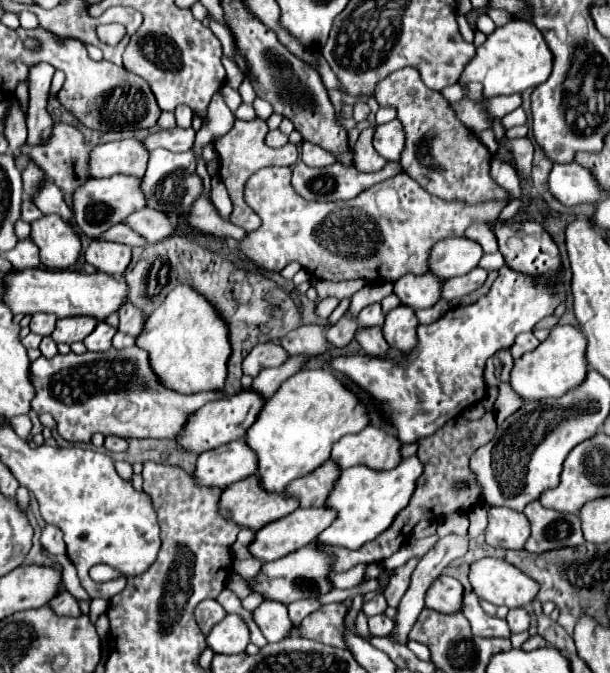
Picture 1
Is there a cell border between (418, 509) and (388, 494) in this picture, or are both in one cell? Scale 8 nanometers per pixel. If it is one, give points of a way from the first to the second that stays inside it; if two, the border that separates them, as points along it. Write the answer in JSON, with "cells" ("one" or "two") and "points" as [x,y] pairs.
{"cells":"two","points":[[390,526],[393,525],[398,513],[401,513],[409,505],[419,479]]}

